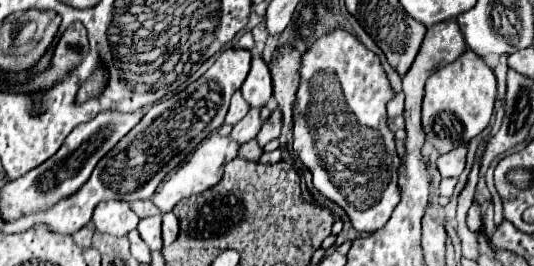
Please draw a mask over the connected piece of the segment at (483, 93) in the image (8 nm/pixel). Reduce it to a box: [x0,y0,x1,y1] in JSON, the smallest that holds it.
[423,50,497,154]

